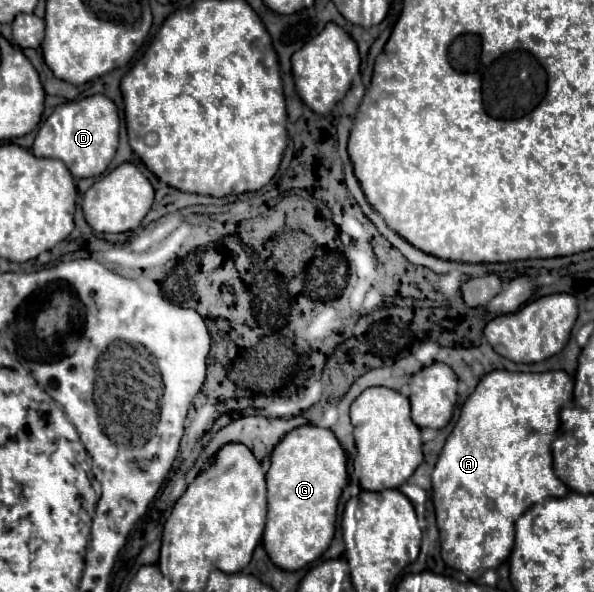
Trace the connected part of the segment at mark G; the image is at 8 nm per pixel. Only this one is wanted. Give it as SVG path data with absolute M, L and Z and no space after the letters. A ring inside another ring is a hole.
M300 426L294 432L288 432L282 438L282 444L272 452L272 464L266 474L268 482L268 520L264 528L264 550L270 560L282 570L300 570L306 564L314 562L322 556L322 552L330 546L334 538L334 522L336 522L336 508L342 496L342 488L348 484L348 470L346 470L346 454L338 442L338 438L318 426Z

